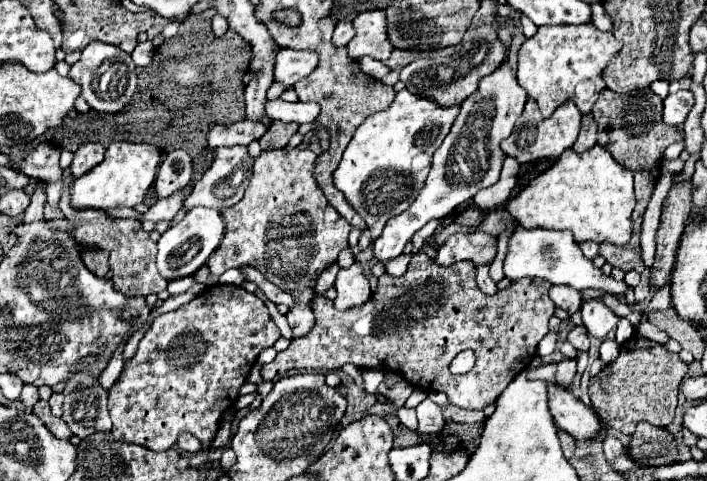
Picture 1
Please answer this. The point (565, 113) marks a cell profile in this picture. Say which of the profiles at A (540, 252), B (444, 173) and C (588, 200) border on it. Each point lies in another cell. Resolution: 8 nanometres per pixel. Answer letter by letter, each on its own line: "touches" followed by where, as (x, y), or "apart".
A: apart
B: touches (507, 137)
C: touches (562, 153)

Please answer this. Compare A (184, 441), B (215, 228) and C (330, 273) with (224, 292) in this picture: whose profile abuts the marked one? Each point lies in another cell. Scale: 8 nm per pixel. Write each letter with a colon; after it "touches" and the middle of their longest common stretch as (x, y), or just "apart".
A: touches (189, 433)
B: apart
C: apart

